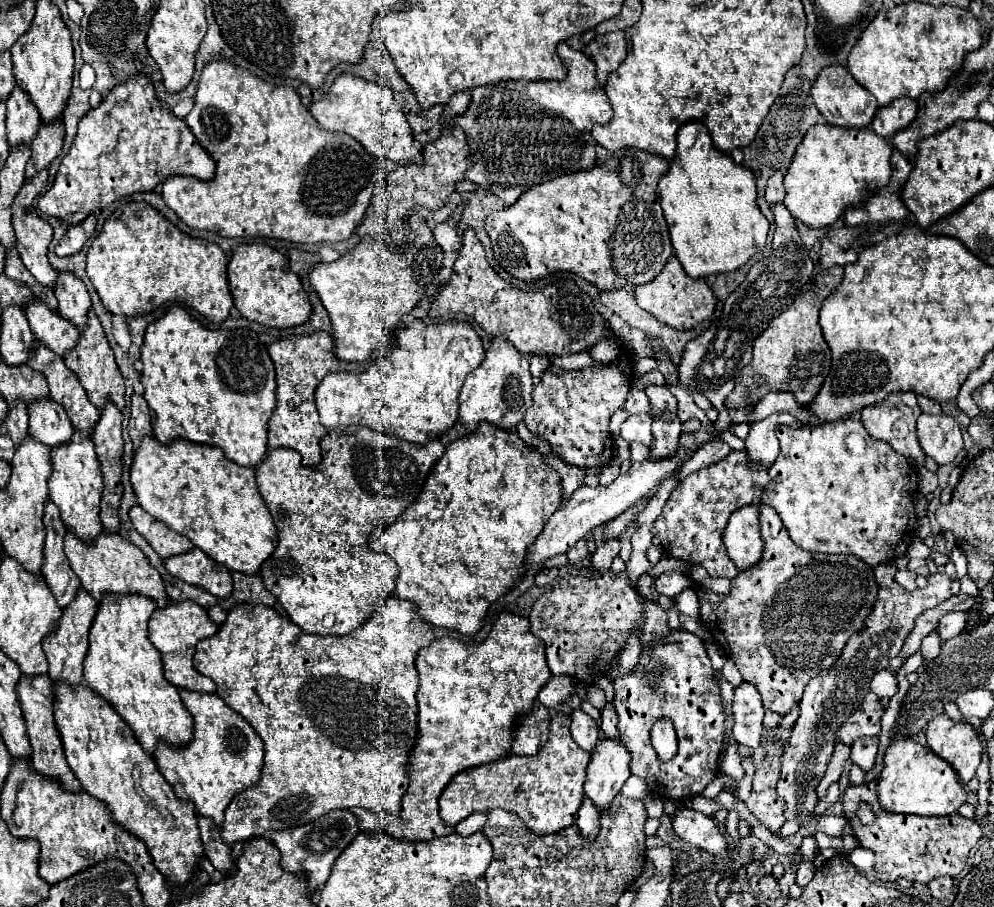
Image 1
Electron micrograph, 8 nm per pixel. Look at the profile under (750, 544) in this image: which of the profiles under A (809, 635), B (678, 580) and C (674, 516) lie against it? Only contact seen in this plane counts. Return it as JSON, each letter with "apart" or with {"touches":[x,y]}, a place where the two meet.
{"A":{"touches":[762,541]},"B":"apart","C":{"touches":[724,530]}}

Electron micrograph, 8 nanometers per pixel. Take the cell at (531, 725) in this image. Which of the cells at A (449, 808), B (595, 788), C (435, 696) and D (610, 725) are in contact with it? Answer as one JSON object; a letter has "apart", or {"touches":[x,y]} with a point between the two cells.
{"A":{"touches":[541,747]},"B":"apart","C":{"touches":[517,723]},"D":"apart"}

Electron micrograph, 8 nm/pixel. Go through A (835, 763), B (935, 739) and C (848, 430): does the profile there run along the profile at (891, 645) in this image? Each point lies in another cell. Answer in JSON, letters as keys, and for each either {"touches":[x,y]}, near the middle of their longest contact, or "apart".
{"A":{"touches":[824,773]},"B":"apart","C":{"touches":[884,562]}}

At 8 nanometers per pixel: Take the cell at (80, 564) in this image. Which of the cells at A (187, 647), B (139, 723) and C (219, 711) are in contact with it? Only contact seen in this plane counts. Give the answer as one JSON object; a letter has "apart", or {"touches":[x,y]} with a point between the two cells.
{"A":{"touches":[163,607]},"B":{"touches":[129,594]},"C":"apart"}

